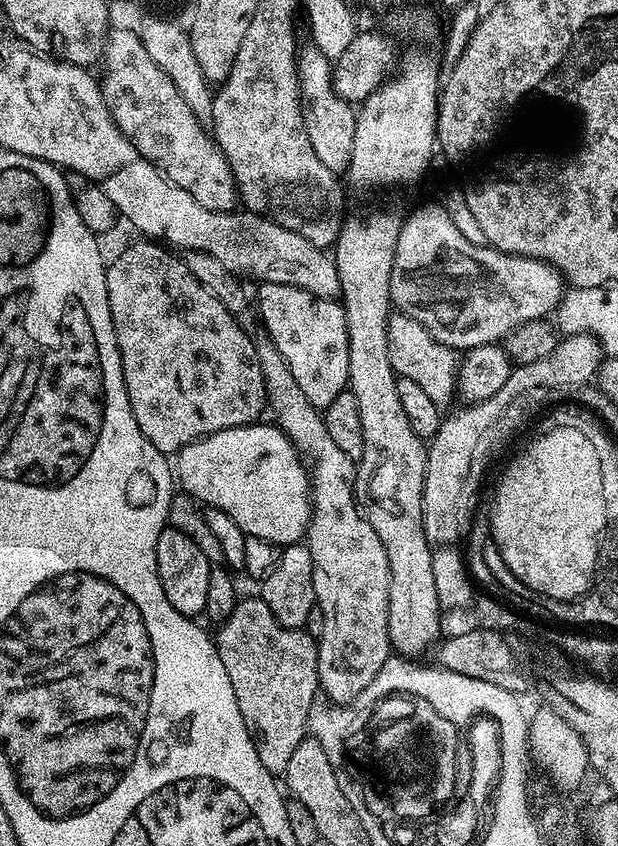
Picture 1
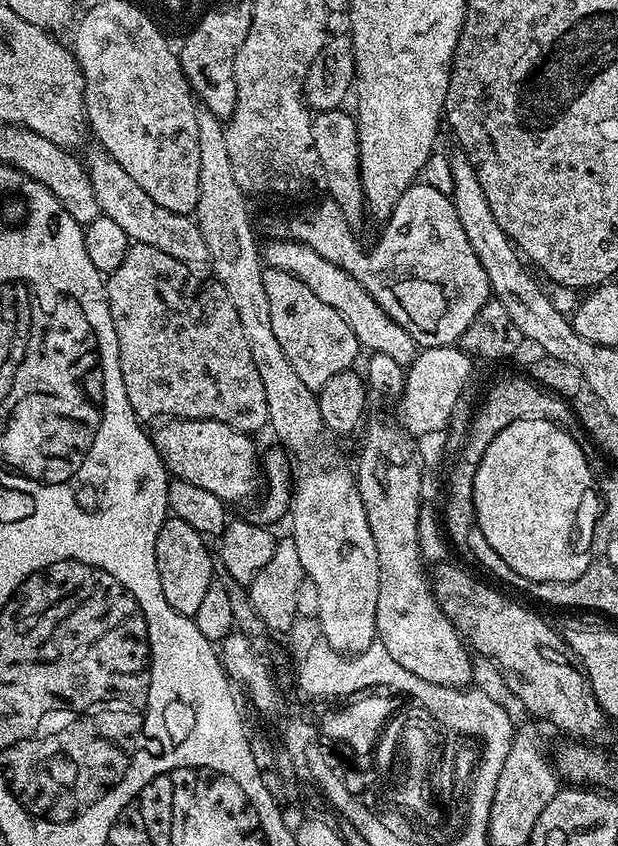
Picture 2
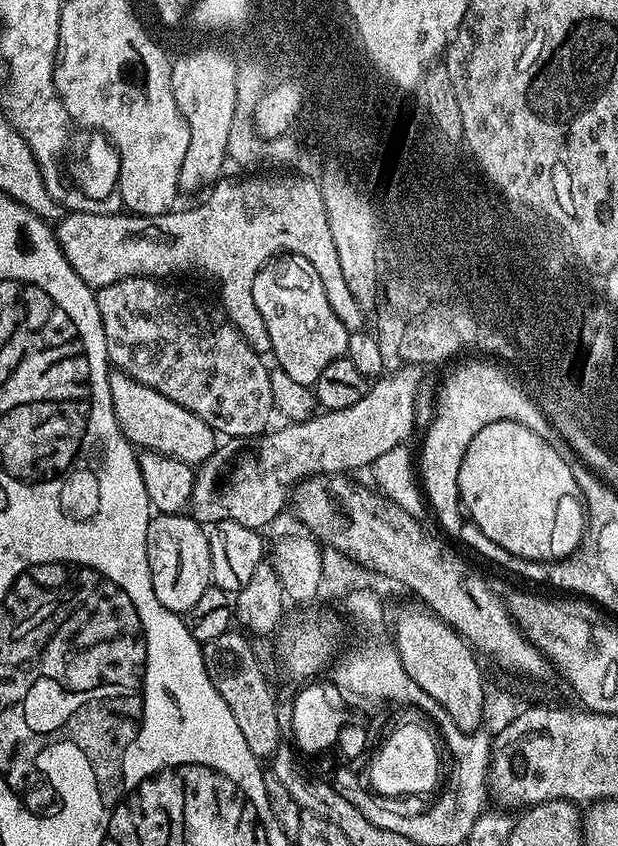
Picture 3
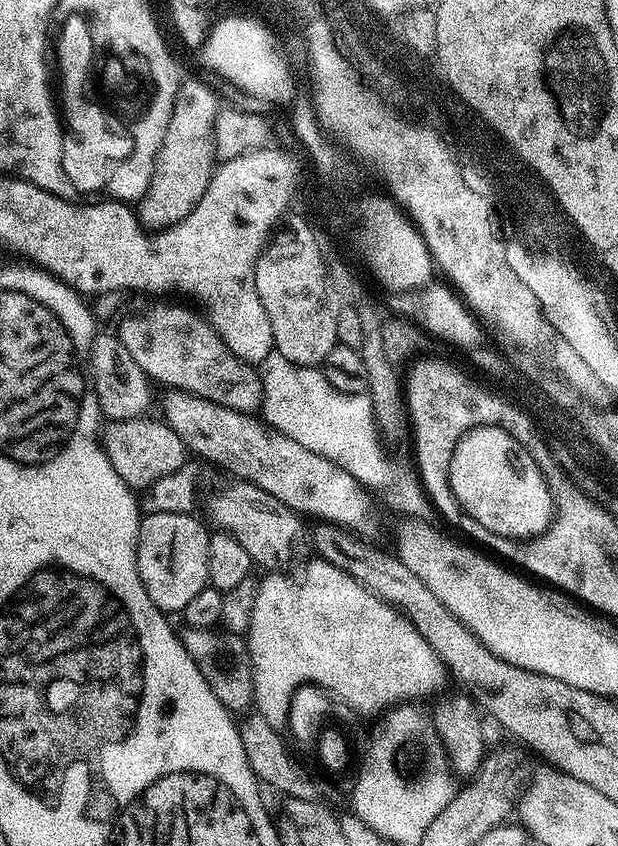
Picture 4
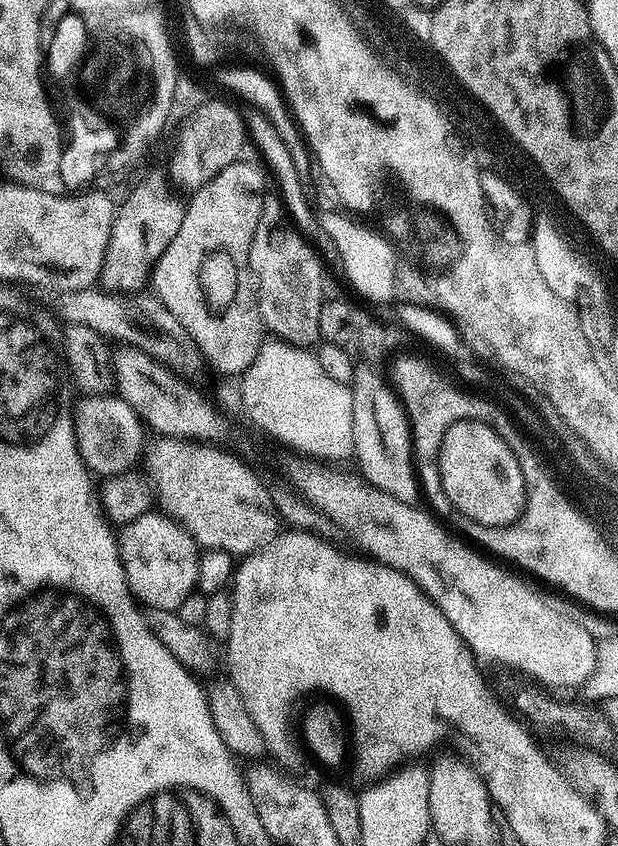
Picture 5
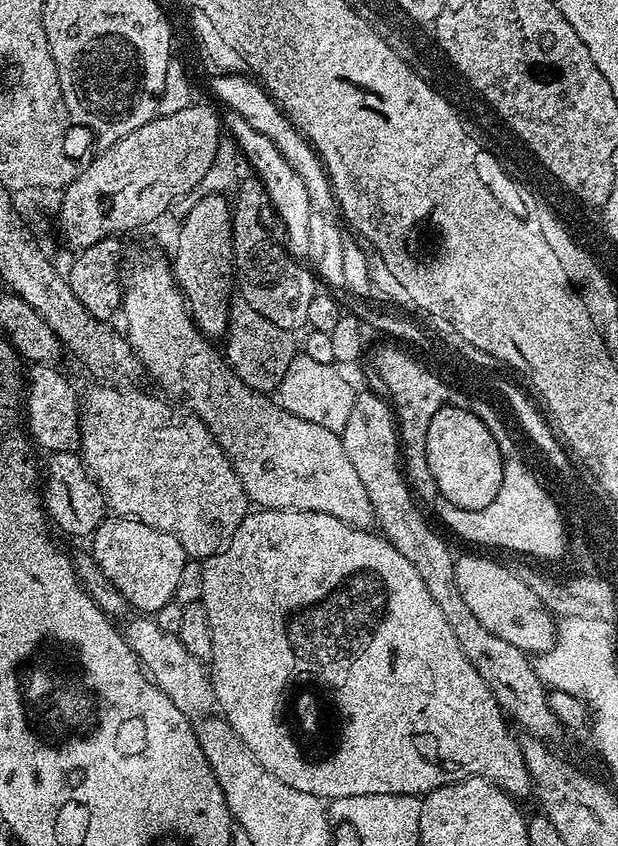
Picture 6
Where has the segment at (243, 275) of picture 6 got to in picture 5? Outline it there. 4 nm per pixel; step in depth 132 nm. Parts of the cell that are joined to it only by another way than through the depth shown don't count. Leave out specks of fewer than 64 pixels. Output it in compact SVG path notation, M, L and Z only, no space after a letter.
M265 195L262 214L250 242L248 270L254 285L260 320L265 329L286 343L311 349L320 340L318 314L322 312L326 299L326 268L320 253L293 224L279 195Z

